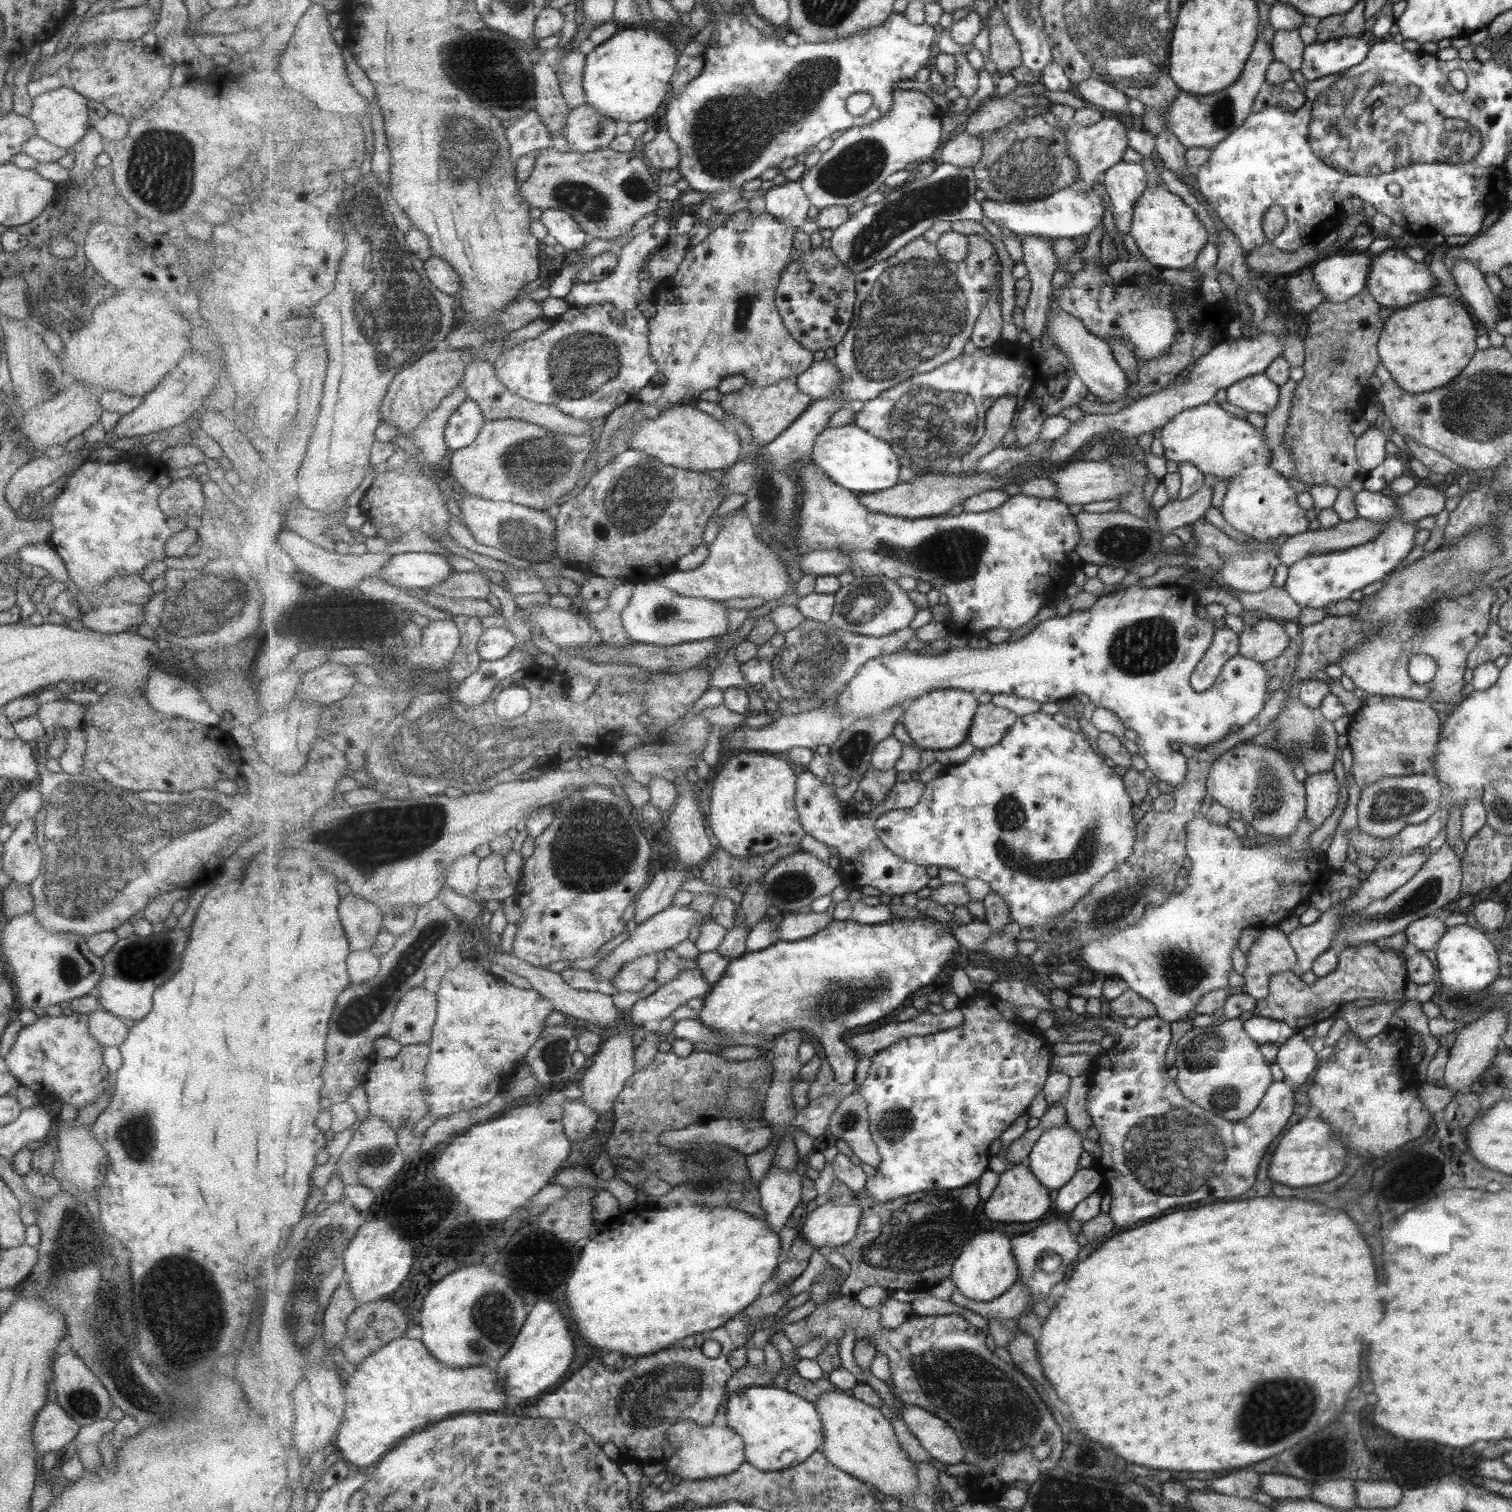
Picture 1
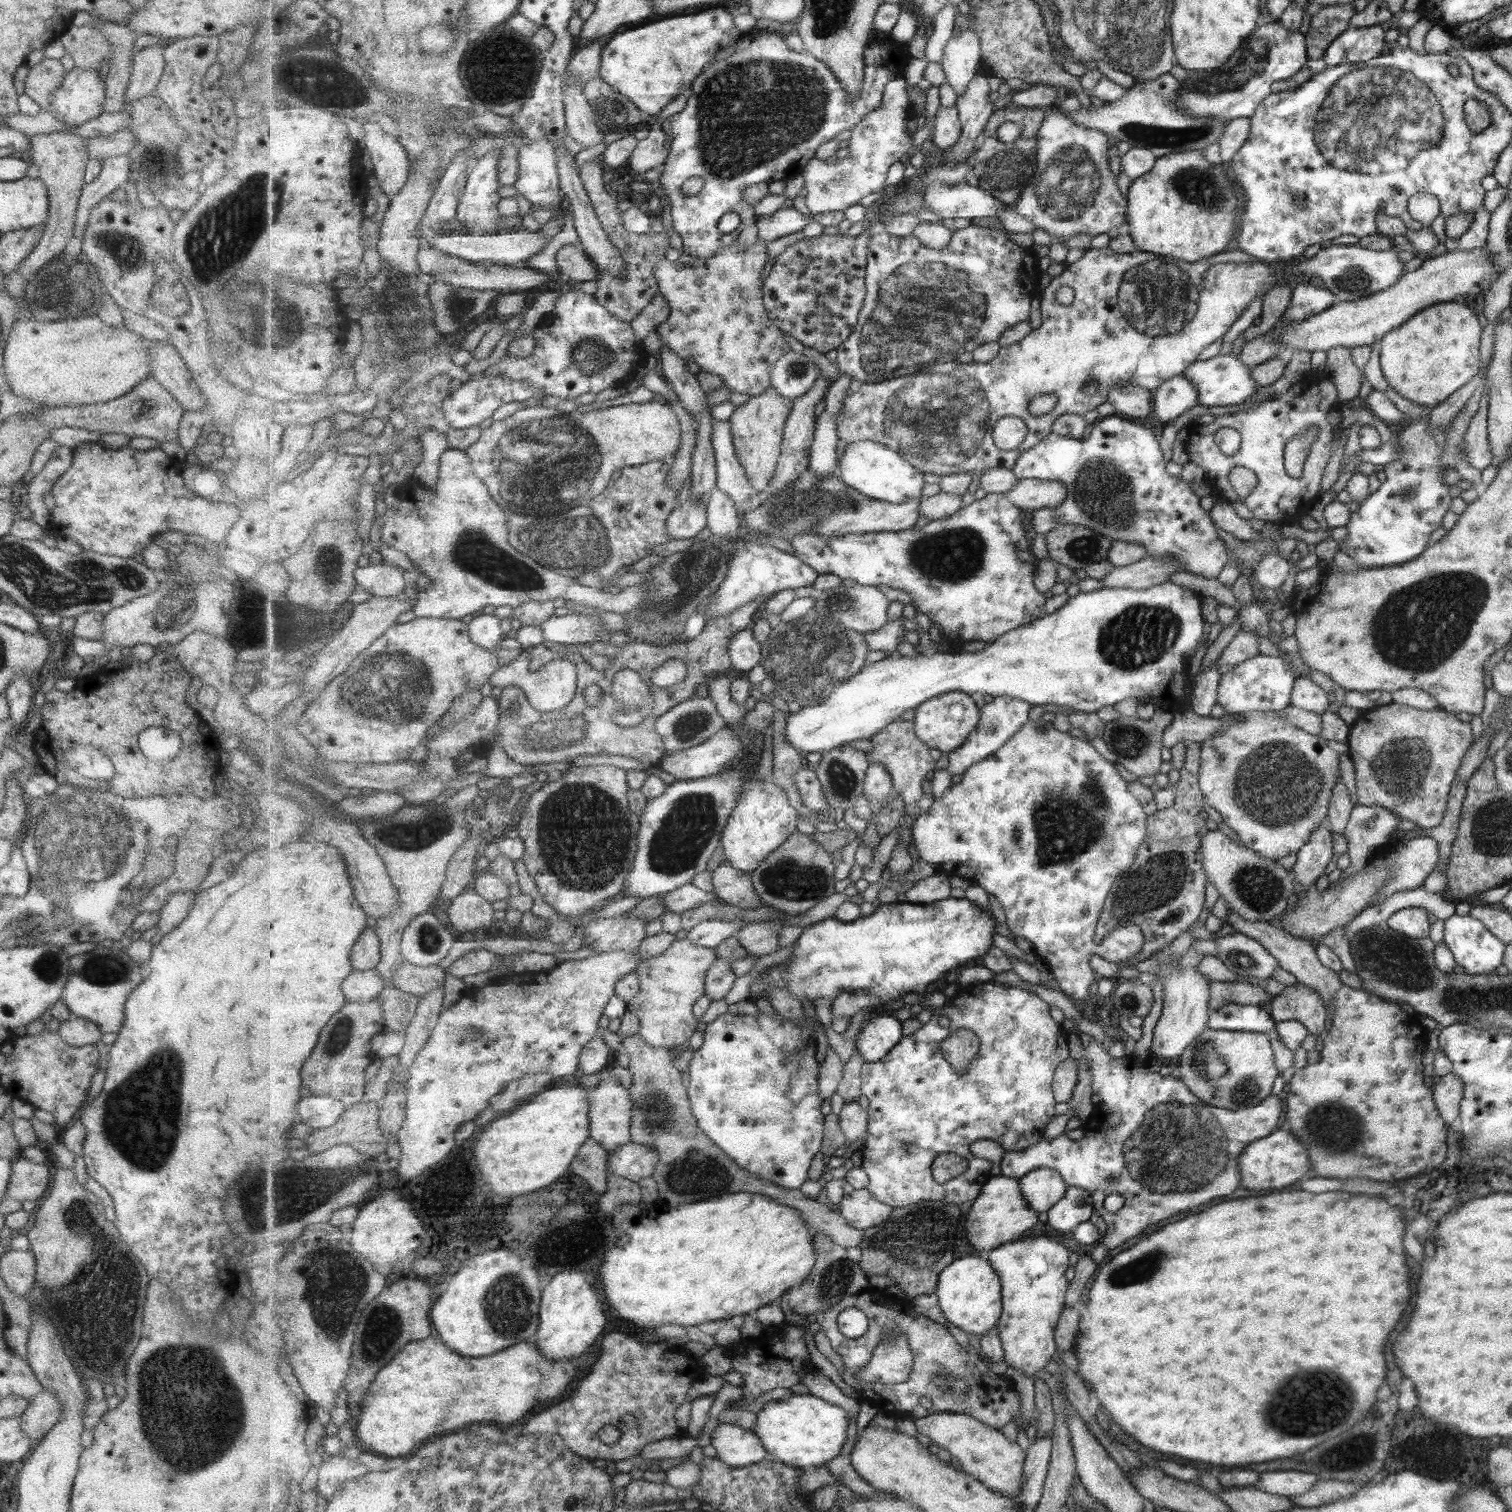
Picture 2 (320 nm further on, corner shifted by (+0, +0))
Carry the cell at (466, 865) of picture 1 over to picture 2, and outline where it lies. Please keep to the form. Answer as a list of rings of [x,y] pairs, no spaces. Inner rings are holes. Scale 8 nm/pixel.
[[[470,888],[451,900],[446,908],[446,922],[458,932],[487,932],[495,922],[495,910],[489,899]]]

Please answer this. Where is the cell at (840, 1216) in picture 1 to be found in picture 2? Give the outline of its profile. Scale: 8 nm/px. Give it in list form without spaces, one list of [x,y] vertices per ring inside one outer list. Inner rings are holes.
[[[867,1188],[853,1190],[843,1198],[837,1209],[851,1226],[865,1231],[889,1220],[896,1208],[889,1206],[889,1203],[881,1202]]]

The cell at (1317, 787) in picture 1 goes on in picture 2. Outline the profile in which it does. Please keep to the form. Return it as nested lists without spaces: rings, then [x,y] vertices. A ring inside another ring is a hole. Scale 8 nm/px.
[[[1326,822],[1310,834],[1308,844],[1303,845],[1295,855],[1296,860],[1291,868],[1294,880],[1306,887],[1315,883],[1333,856],[1331,854],[1331,831]]]

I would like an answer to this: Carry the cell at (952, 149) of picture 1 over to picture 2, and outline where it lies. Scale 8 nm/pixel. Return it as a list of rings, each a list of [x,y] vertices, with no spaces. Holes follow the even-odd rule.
[[[940,106],[933,128],[934,133],[930,136],[931,142],[943,152],[953,148],[963,136],[963,126],[956,106],[951,108]]]

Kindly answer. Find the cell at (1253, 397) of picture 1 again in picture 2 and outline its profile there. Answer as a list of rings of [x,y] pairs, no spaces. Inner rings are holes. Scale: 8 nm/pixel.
[[[1230,353],[1218,354],[1206,360],[1192,362],[1182,375],[1196,390],[1196,404],[1199,406],[1233,406],[1241,404],[1257,392],[1256,382],[1253,382],[1251,370],[1237,357]]]

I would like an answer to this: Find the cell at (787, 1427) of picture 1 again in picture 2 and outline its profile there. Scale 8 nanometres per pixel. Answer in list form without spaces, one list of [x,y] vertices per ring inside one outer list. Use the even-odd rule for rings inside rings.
[[[813,1394],[791,1395],[788,1399],[773,1400],[759,1412],[753,1431],[764,1442],[771,1459],[800,1468],[814,1468],[830,1462],[844,1452],[852,1420],[849,1411],[825,1398]]]

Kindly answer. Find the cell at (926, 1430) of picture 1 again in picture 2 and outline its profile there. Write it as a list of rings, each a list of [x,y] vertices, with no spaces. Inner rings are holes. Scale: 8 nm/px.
[[[937,1413],[913,1419],[913,1422],[917,1432],[927,1435],[933,1443],[955,1456],[965,1472],[975,1475],[994,1491],[1006,1497],[1017,1497],[1023,1492],[1028,1451],[1003,1432],[968,1414]]]

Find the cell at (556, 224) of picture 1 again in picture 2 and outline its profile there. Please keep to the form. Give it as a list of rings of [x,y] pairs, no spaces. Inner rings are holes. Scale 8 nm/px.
[[[551,139],[520,146],[520,177],[514,184],[515,190],[531,204],[553,213],[559,212],[559,203],[563,197],[557,149],[559,142]]]

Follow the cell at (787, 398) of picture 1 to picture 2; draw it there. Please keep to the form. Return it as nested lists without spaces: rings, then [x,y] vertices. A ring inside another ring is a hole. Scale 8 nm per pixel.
[[[769,387],[763,394],[751,397],[747,404],[739,405],[730,417],[736,455],[746,470],[749,482],[759,494],[765,495],[776,476],[782,450],[784,430],[794,399],[785,398],[776,388]]]

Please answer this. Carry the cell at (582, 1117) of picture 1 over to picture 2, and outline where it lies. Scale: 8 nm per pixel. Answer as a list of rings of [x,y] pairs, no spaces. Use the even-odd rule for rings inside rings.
[[[592,1137],[583,1145],[572,1169],[575,1175],[581,1177],[595,1192],[603,1194],[608,1185],[608,1162],[610,1153]]]

